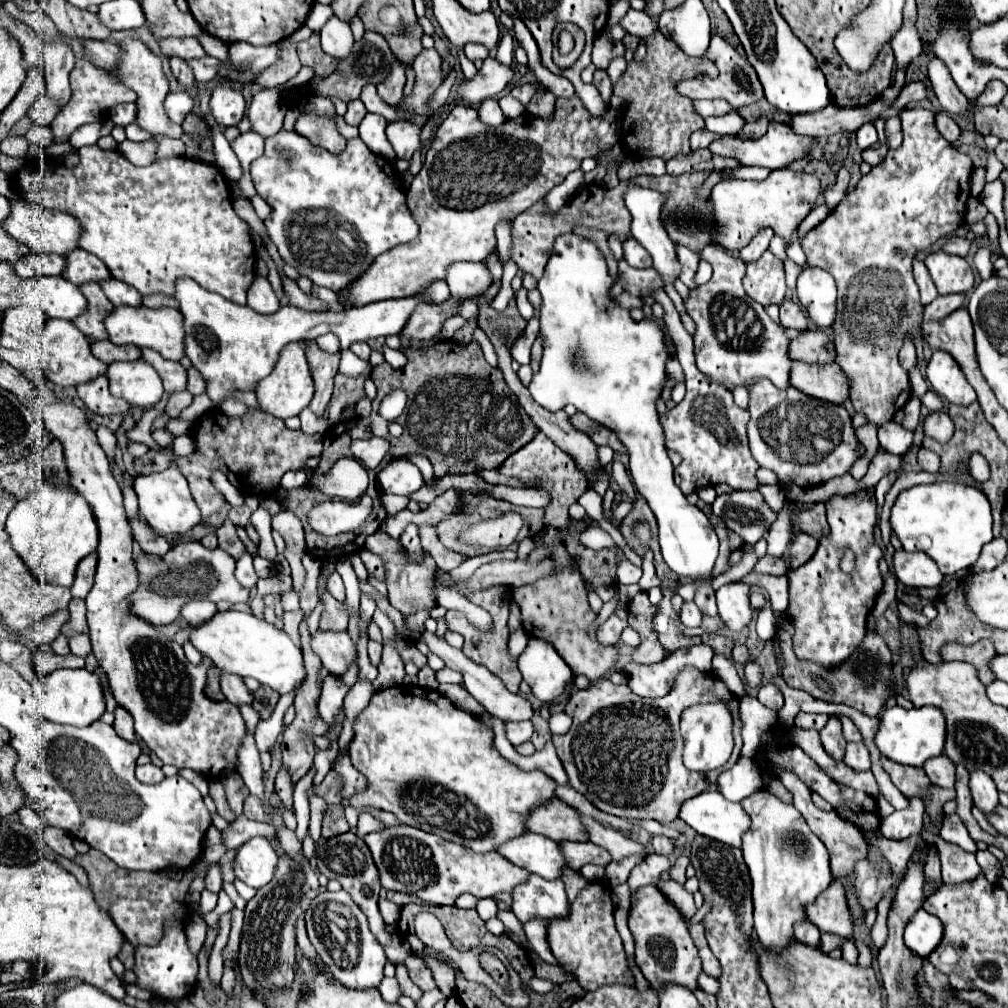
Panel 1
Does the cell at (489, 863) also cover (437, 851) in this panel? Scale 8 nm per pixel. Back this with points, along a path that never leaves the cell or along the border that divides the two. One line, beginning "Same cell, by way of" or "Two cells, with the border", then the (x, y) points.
Same cell, by way of (487, 875), (463, 875), (444, 860)

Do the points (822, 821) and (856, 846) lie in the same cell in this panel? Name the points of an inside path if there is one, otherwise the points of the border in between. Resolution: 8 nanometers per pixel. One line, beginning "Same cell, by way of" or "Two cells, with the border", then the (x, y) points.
Same cell, by way of (839, 830)

